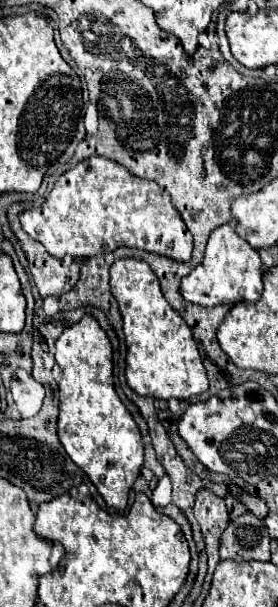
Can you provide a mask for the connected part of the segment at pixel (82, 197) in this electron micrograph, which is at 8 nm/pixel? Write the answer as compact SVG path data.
M89 157L77 163L73 169L65 171L57 179L43 207L19 213L19 221L23 225L23 231L29 233L35 241L43 243L47 253L57 259L63 259L65 255L87 259L93 255L111 253L117 247L137 247L185 263L191 259L191 249L193 249L193 237L187 231L181 215L173 207L169 193L153 181L133 177L125 167L105 157Z

